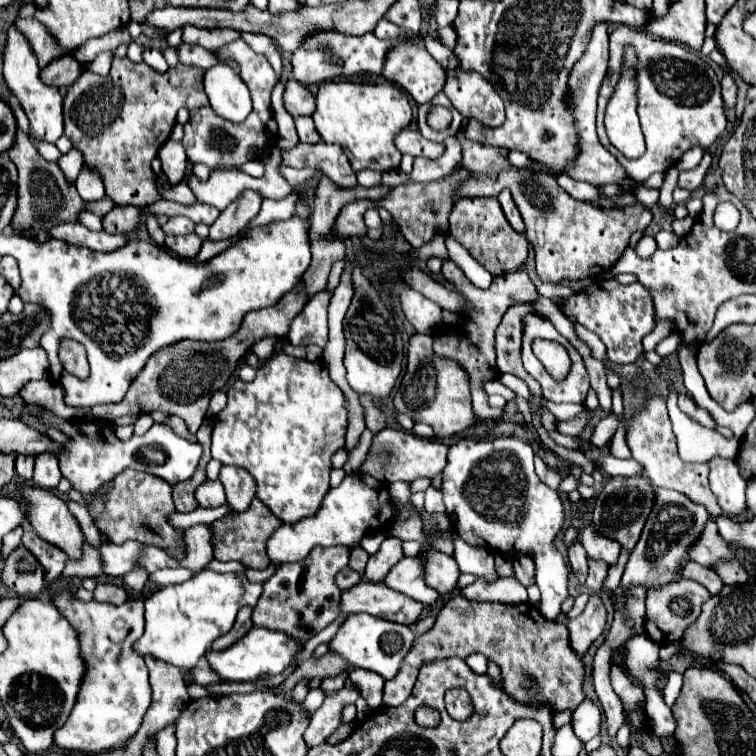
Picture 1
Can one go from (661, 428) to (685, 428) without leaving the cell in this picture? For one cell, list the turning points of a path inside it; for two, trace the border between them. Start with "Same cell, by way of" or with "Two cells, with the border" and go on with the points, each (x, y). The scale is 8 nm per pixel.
Two cells, with the border (666, 399), (667, 410), (673, 425), (673, 432), (676, 434), (678, 453), (679, 456), (682, 458), (682, 461), (690, 463), (708, 462)

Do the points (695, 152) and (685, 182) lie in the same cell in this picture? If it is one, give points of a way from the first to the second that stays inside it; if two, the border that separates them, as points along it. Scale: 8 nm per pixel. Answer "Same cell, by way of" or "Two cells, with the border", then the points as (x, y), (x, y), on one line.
Two cells, with the border (680, 172), (687, 171), (693, 169), (694, 167), (697, 167), (700, 164), (702, 157), (704, 156), (705, 150)

